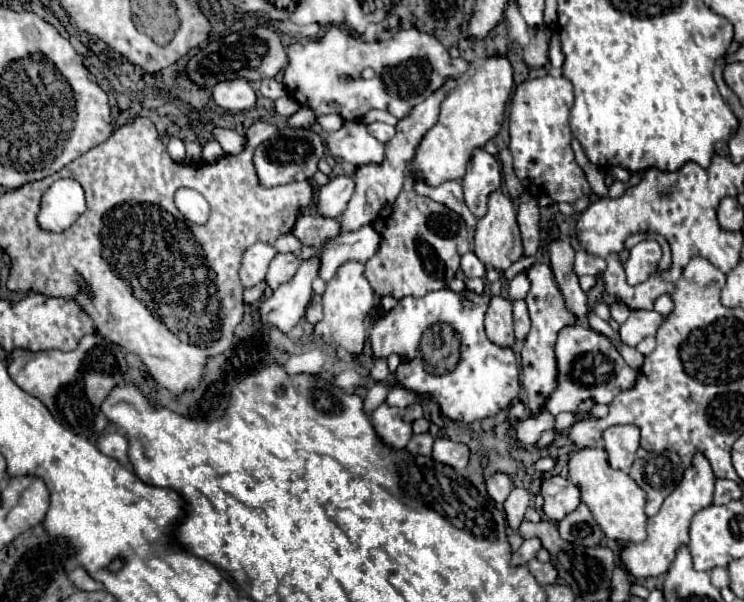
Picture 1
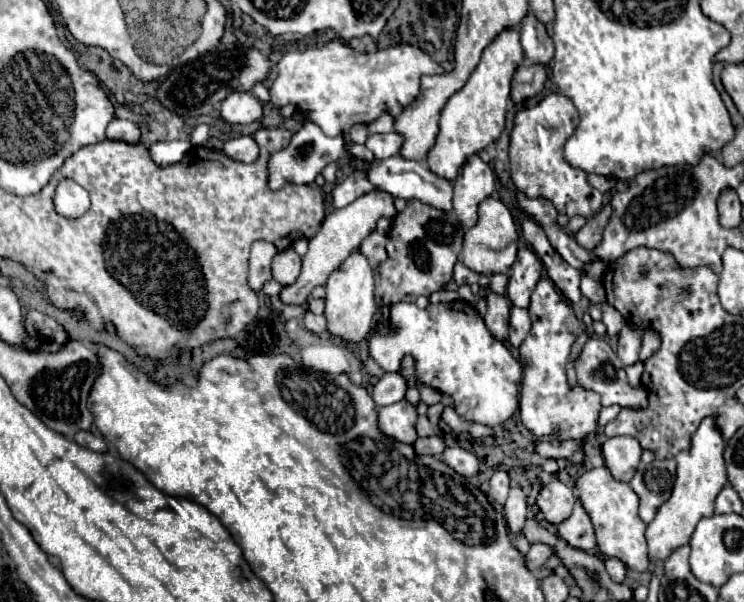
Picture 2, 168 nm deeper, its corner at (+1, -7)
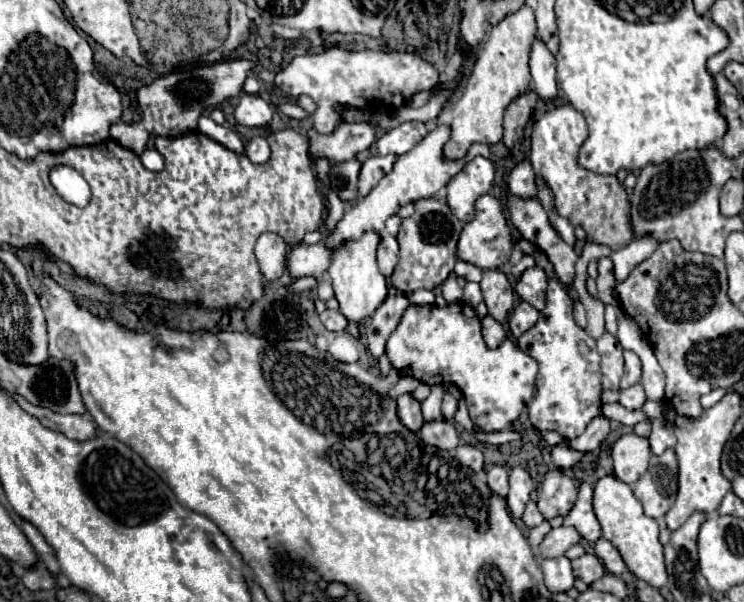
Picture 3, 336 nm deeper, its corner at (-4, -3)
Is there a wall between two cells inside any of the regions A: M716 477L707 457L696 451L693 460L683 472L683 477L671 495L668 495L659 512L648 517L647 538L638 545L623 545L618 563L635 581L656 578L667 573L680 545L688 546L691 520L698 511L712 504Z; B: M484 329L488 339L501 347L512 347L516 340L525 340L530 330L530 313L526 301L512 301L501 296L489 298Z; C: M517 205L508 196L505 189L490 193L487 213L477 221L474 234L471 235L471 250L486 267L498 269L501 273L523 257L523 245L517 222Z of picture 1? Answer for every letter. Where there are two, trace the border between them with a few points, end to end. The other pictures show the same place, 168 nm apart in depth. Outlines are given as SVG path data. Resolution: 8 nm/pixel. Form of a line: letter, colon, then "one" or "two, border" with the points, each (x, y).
A: one
B: two, border (512, 301), (513, 334), (516, 339)
C: one

